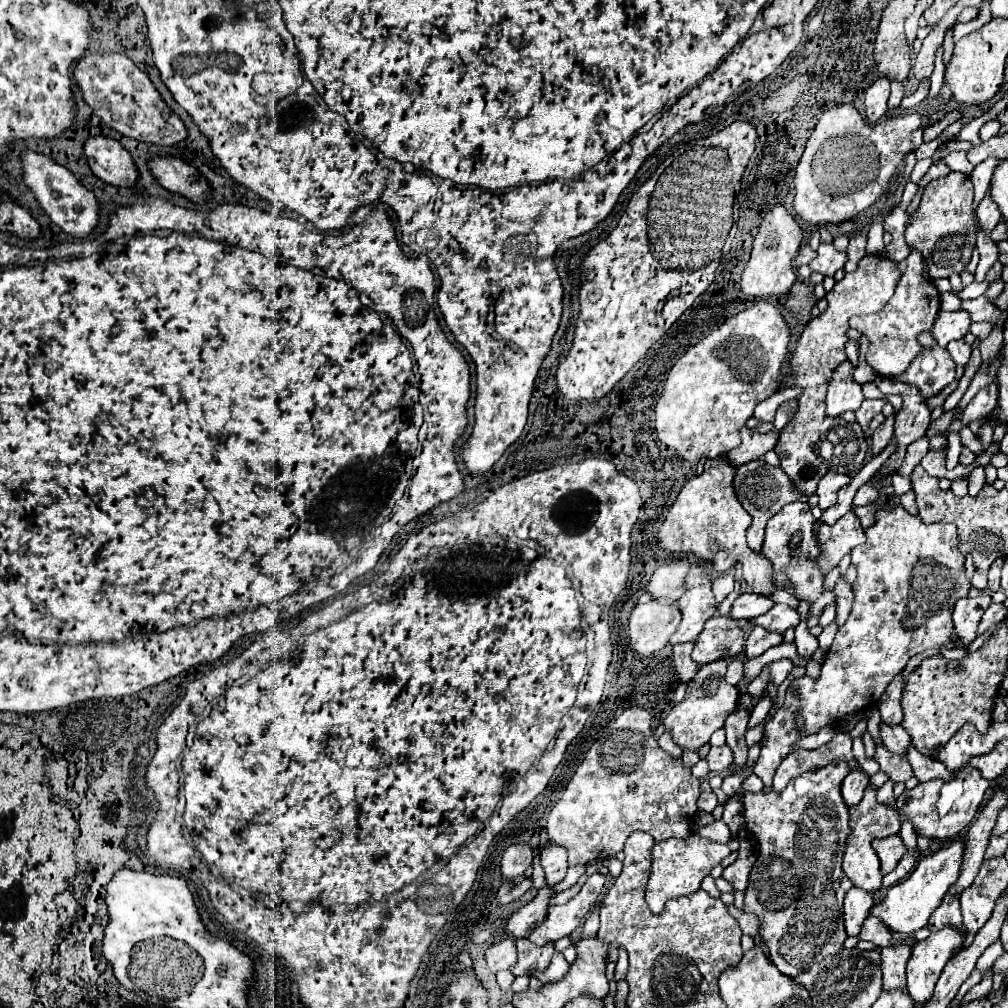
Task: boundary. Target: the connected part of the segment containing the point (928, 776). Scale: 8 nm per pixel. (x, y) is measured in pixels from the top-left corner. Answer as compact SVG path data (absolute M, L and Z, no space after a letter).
M912 744L906 748L906 758L908 758L908 762L912 764L914 776L916 776L920 782L934 780L934 778L950 780L950 778L954 776L954 772L948 772L948 770L944 768L944 764L940 764L938 760L932 760L930 756L920 754Z

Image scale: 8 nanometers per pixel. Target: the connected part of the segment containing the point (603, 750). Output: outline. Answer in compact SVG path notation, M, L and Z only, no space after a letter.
M598 706L588 718L584 730L568 746L566 754L584 752L584 758L546 820L550 842L566 848L568 852L568 866L590 864L614 856L622 850L628 834L636 830L652 834L654 842L668 838L688 838L692 834L690 824L698 812L696 800L700 796L700 780L692 778L690 768L682 764L682 758L672 758L658 746L656 738L652 736L652 714L644 712L644 708L628 708L620 714L614 714L614 720L604 724L598 722L596 710Z

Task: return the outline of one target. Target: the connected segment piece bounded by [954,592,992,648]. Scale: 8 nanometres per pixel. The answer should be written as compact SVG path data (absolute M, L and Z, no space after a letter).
M982 592L976 598L962 598L956 602L954 608L954 628L962 630L962 646L968 648L974 638L978 636L978 624L982 620L984 610L990 606L992 596L988 592Z

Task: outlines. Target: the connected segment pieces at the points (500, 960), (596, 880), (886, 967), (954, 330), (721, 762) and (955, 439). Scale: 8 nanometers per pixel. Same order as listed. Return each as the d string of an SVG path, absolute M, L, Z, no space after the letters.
M512 938L490 944L486 948L486 964L492 972L508 970L514 962L516 962L516 946L514 946Z
M602 874L588 876L586 884L572 900L568 900L566 904L560 904L560 906L552 904L548 908L544 922L538 924L528 938L536 946L544 946L544 944L552 944L564 936L570 936L580 926L582 918L590 912L592 904L596 902L596 898L600 896L600 892L604 888L604 882L606 880Z
M898 944L882 948L882 974L884 974L884 990L900 988L906 990L906 962L910 958L910 946Z
M940 310L936 316L936 324L932 326L932 338L936 340L938 346L946 346L952 340L960 340L968 332L970 324L972 320L964 310L954 312Z
M728 746L710 748L706 760L708 760L710 772L726 772L730 768L730 764L732 764L732 750Z
M952 432L947 437L948 452L946 456L946 468L952 470L959 464L959 456L961 454L963 444L961 443L958 433Z

